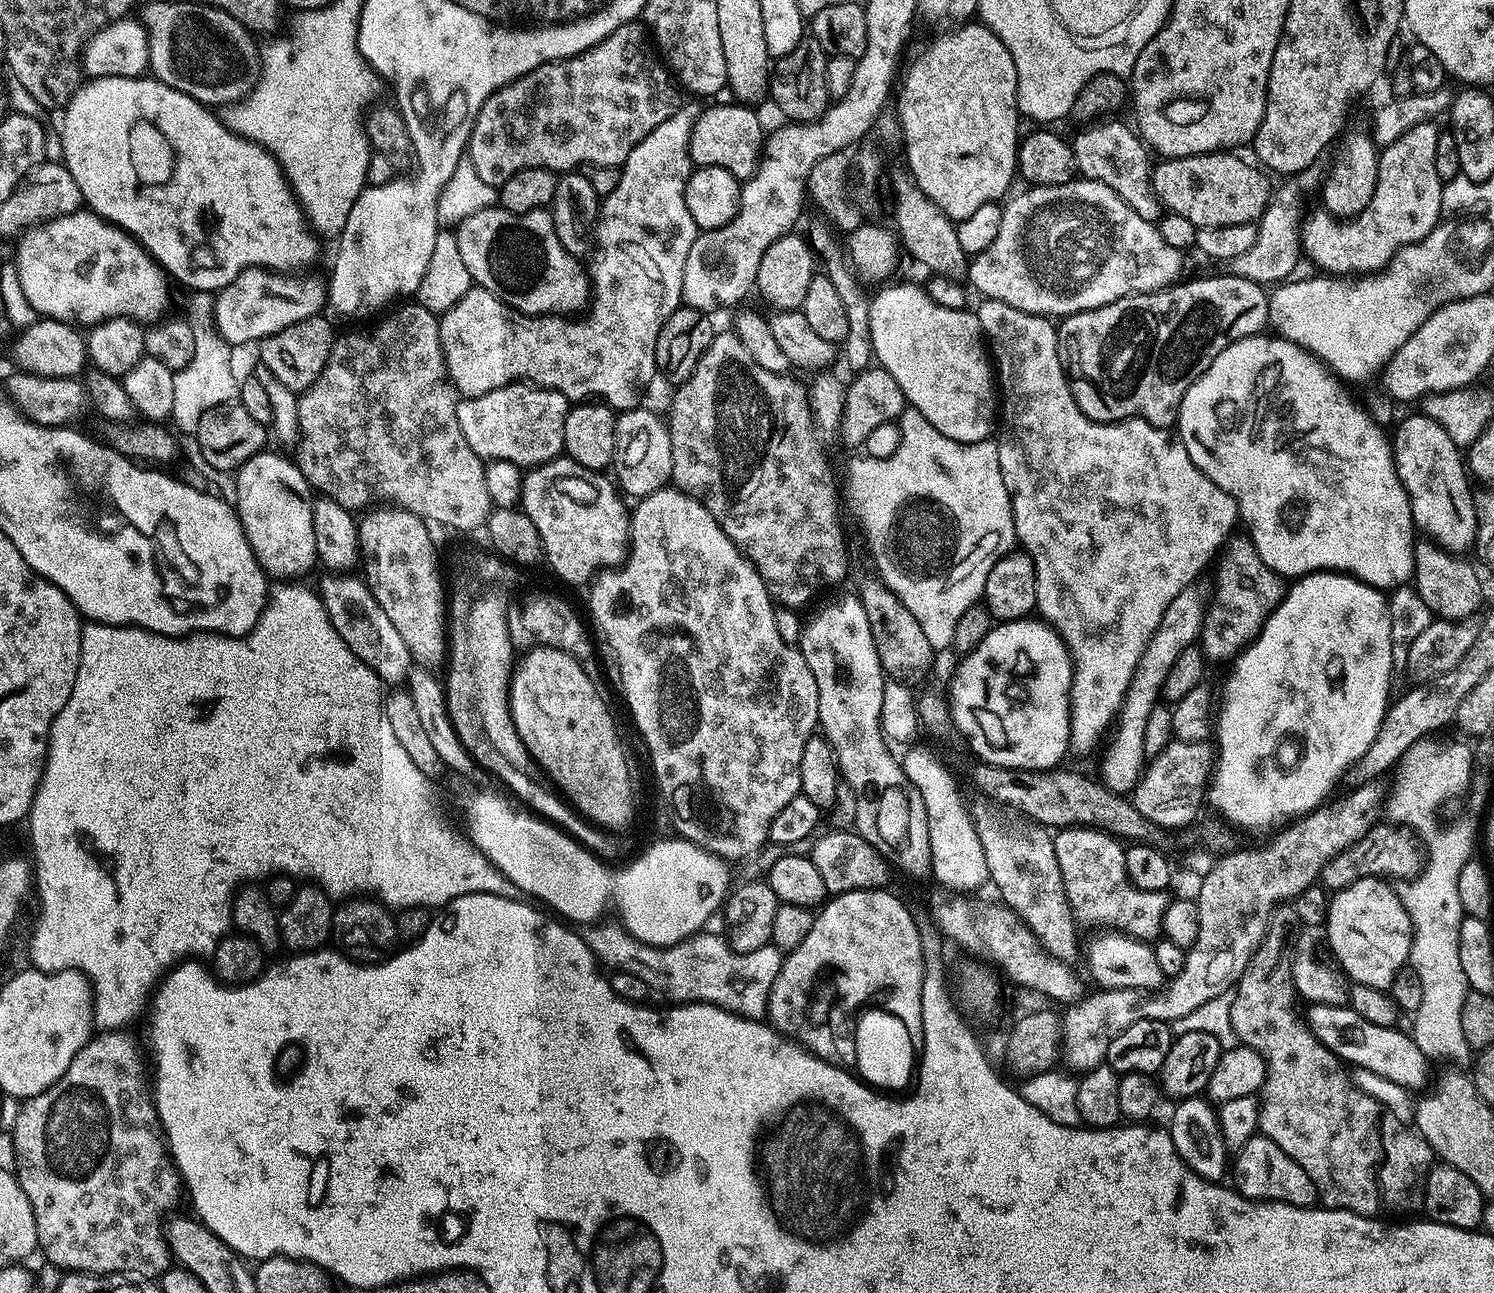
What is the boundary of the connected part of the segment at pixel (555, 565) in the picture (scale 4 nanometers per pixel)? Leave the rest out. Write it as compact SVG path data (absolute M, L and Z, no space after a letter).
M564 454L524 472L524 484L520 494L522 511L528 515L540 535L543 559L548 559L549 566L568 584L587 585L595 573L623 564L624 557L628 554L630 512L627 507L624 509L625 501L617 485L604 475L603 471L582 466L569 460Z

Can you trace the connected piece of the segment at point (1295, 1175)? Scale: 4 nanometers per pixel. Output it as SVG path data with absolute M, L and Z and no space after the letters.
M1257 1134L1246 1142L1234 1156L1234 1172L1236 1168L1235 1191L1248 1200L1273 1200L1299 1208L1310 1208L1317 1203L1316 1187L1310 1182L1310 1174L1287 1156L1281 1148L1274 1146L1270 1138Z

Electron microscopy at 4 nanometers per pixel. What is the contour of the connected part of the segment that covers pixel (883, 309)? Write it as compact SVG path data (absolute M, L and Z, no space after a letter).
M891 284L884 286L889 286L889 288L882 289L877 296L873 295L870 300L870 338L875 363L879 367L885 368L890 374L890 378L894 378L894 382L898 382L905 401L911 407L917 408L922 414L922 418L926 418L926 422L930 422L930 426L934 426L934 430L938 430L946 438L954 438L954 442L963 444L976 444L979 440L989 439L993 435L994 425L998 420L998 388L994 383L994 364L990 359L990 352L986 347L984 334L980 331L980 323L975 311L963 308L946 310L942 306L938 306L938 302L934 302L934 298L930 298L927 287L921 285L919 288L916 284Z

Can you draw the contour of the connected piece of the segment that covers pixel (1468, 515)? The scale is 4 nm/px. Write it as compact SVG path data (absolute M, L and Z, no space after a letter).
M1417 414L1408 416L1396 428L1396 433L1391 433L1392 460L1396 463L1396 473L1402 482L1402 486L1408 495L1410 510L1412 511L1412 523L1417 529L1424 531L1423 535L1433 544L1439 544L1446 552L1464 554L1475 545L1476 542L1476 505L1477 497L1472 497L1472 488L1468 485L1470 473L1466 467L1462 449L1453 442L1450 434L1434 422L1434 418Z

